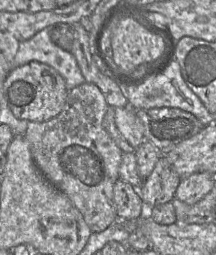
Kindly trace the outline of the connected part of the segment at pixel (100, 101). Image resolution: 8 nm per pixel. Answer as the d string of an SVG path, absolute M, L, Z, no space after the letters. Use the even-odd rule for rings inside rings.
M84 82L69 90L65 105L56 117L46 122L29 122L25 133L36 167L43 177L64 193L80 211L91 232L102 232L117 221L113 188L119 179L123 152L103 127L103 119L108 107L99 88Z

